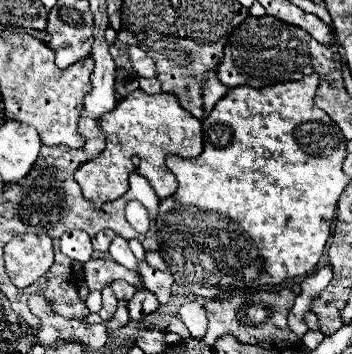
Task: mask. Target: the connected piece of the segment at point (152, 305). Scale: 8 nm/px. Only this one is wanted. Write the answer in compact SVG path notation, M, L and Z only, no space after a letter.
M141 288L135 292L135 296L127 302L129 308L129 316L133 320L141 320L143 316L147 316L149 312L155 312L159 308L157 296L153 292L149 292L147 288Z

